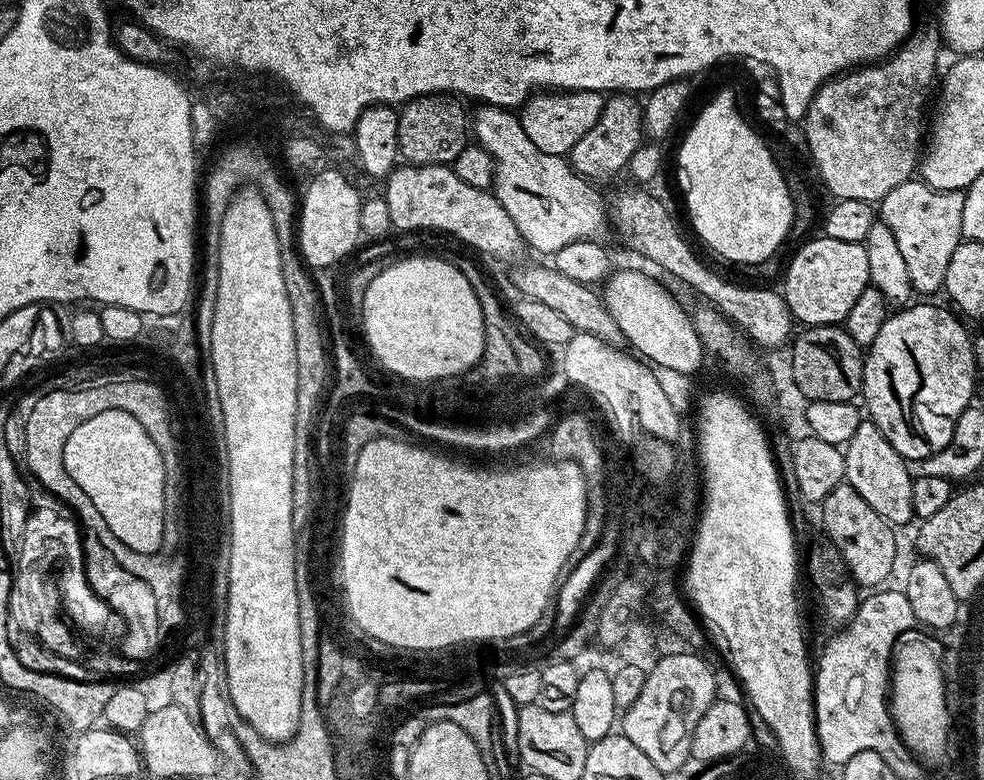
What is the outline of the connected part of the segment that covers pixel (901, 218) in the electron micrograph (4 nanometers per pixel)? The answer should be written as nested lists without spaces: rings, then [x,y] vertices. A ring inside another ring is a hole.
[[[913,178],[902,182],[902,186],[894,186],[894,190],[890,190],[890,194],[879,201],[878,216],[886,226],[890,226],[890,234],[894,234],[894,239],[905,246],[922,243],[927,232],[932,236],[940,236],[944,232],[946,239],[960,242],[964,240],[963,205],[963,199],[954,190],[938,190],[919,178]],[[928,223],[932,223],[929,228],[924,225]],[[940,224],[944,224],[944,228]]]

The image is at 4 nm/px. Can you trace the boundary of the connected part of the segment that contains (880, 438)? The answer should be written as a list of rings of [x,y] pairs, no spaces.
[[[861,419],[858,430],[850,442],[843,445],[844,479],[847,487],[853,492],[862,494],[863,500],[870,505],[870,513],[881,518],[890,525],[913,523],[914,492],[912,490],[913,473],[908,473],[909,465],[904,457],[890,446],[890,442],[873,424],[871,419]]]

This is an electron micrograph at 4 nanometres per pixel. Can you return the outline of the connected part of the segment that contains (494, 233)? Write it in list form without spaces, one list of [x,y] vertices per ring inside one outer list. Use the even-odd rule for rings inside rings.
[[[449,165],[397,166],[383,184],[382,195],[386,206],[390,206],[393,229],[412,232],[415,228],[437,228],[500,260],[508,260],[522,249],[518,226],[514,226],[514,218],[502,210],[495,195],[483,188],[466,186]]]

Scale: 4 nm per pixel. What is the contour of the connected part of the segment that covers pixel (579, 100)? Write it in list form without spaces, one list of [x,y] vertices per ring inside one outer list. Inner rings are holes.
[[[540,90],[528,97],[519,109],[518,115],[522,130],[526,130],[526,138],[538,146],[538,150],[546,150],[546,154],[564,156],[571,153],[574,142],[598,122],[604,109],[605,97],[599,92],[572,92],[569,90]]]

